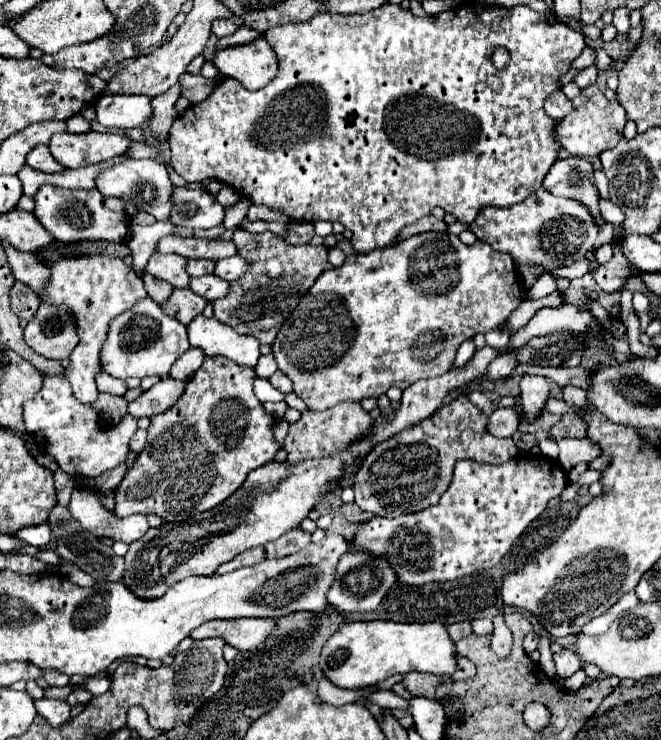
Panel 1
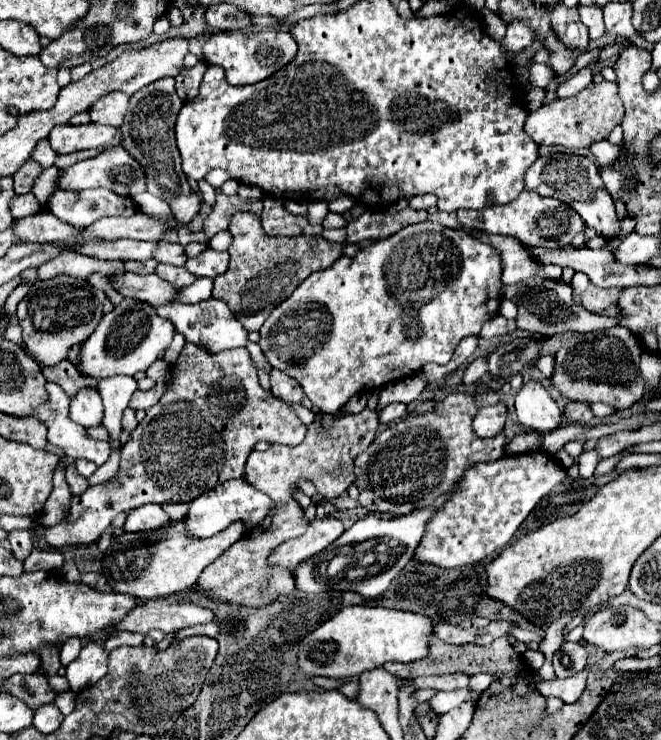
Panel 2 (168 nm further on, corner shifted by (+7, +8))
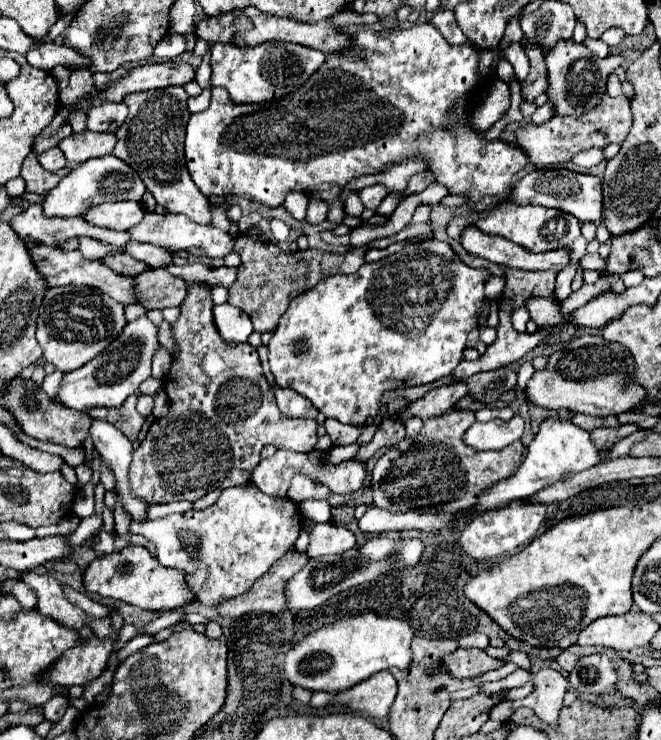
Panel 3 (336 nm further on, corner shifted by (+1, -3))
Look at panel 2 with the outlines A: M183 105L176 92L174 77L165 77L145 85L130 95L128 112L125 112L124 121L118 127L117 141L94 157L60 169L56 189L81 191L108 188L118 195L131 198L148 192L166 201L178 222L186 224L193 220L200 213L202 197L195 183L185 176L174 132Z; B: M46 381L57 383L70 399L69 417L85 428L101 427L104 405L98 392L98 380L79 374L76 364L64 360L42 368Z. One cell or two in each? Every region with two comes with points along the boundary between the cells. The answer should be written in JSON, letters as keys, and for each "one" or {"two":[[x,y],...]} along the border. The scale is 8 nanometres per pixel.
{"A":{"two":[[115,142],[119,143],[143,169],[146,191]]},"B":{"two":[[97,390],[91,387],[82,388],[72,400]]}}

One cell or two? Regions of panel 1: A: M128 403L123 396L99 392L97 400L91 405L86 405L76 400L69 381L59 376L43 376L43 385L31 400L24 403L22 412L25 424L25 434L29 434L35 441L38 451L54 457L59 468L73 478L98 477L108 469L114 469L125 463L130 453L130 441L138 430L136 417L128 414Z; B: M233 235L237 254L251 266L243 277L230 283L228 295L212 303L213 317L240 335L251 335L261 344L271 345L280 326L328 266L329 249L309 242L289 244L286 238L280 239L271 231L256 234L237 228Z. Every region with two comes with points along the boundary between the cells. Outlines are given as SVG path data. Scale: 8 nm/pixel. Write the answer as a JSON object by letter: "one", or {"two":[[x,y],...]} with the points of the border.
{"A":{"two":[[90,406],[107,423],[117,422],[127,414]]},"B":"one"}

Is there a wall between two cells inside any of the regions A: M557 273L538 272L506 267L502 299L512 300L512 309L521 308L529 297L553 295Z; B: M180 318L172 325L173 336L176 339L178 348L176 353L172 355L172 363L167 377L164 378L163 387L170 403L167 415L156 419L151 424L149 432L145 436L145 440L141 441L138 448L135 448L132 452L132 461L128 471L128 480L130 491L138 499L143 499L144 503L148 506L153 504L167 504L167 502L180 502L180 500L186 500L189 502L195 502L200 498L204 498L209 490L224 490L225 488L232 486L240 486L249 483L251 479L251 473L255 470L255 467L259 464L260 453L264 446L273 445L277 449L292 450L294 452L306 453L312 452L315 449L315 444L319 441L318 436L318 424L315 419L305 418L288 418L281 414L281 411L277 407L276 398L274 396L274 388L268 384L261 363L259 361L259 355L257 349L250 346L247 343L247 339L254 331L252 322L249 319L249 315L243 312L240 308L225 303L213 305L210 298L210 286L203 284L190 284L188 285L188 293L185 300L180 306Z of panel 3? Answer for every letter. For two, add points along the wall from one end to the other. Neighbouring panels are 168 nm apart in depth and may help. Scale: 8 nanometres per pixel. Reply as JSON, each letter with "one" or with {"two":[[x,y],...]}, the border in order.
{"A":"one","B":{"two":[[214,305],[211,308],[211,321],[219,337],[229,343],[246,343]]}}

